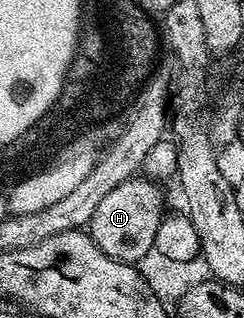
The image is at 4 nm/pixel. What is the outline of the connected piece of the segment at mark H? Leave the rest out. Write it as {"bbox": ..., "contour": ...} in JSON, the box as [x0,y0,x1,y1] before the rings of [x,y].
{"bbox":[87,177,165,264],"contour":[[[132,177],[115,187],[99,203],[88,223],[87,232],[105,255],[116,261],[136,264],[154,250],[155,235],[165,216],[163,193],[160,189],[162,188],[149,178]]]}

